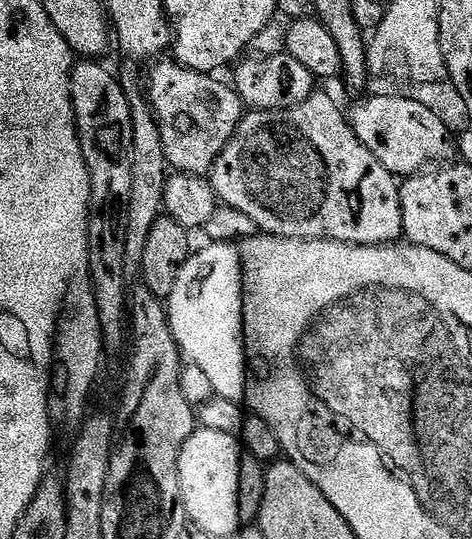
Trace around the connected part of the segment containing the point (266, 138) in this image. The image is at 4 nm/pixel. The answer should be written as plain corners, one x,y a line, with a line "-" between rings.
315,92
311,94
308,100
304,100
300,104
296,104
291,110
251,110
243,113
242,123
236,128
236,132
232,136
232,140
224,148
224,152
216,159
213,168
210,169
208,175
210,187
214,190
219,203
223,206
231,206
236,208
236,212
244,212
244,216
252,216
252,220
257,224
259,231
263,235
273,236
276,238
315,238
321,242
346,242
350,246
388,246
397,243
403,237
402,232
402,213
400,212
400,196
398,195
399,179
395,175
388,172
388,168
384,168
384,164
380,164
380,160
376,160
376,156
372,156
372,152
368,152
368,148
364,148
364,144
360,144
360,140
354,134
354,129
350,127
347,115
341,110
332,99
326,94

